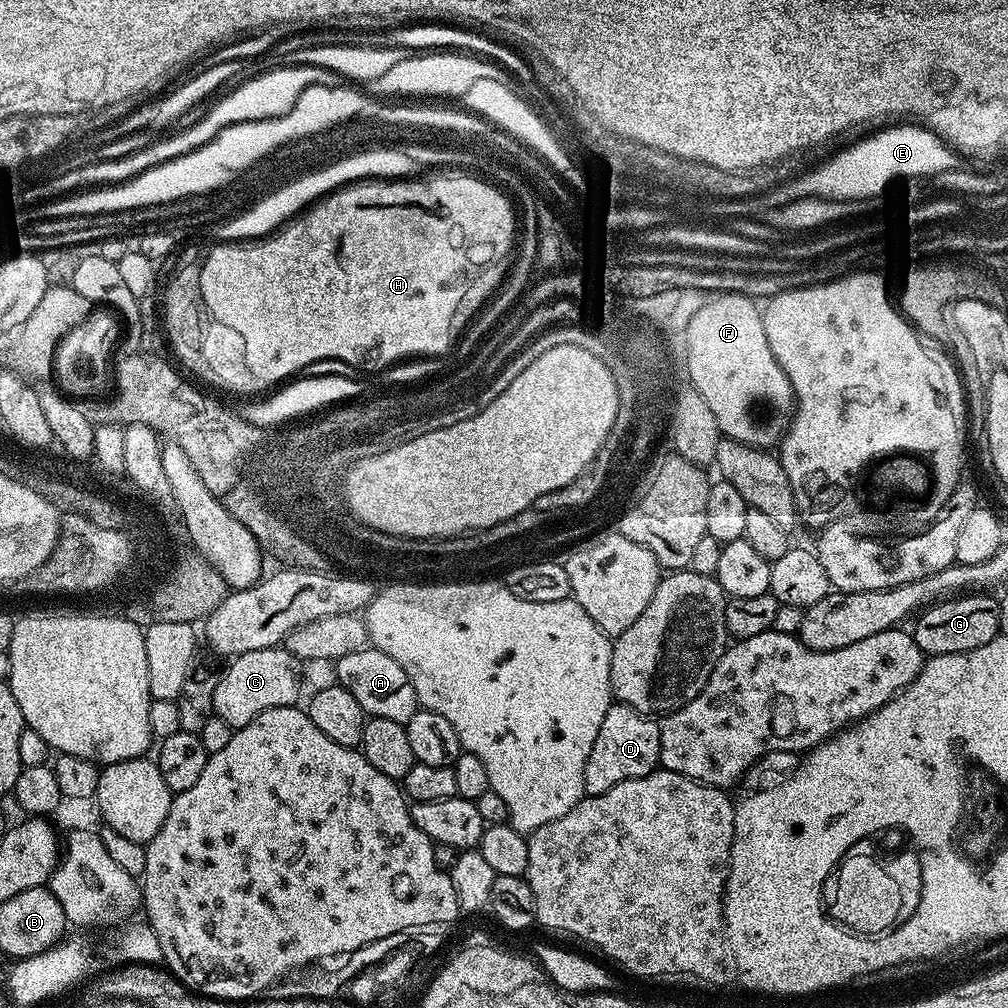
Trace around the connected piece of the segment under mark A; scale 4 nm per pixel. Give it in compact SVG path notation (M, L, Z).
M374 647L354 650L354 654L346 654L335 661L337 684L341 684L354 698L358 698L358 706L369 717L390 718L394 722L404 724L418 710L414 686L410 678L406 678L406 670L390 658L390 654L382 654L382 650Z

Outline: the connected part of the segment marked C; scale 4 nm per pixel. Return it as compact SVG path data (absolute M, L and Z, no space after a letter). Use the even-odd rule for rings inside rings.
M287 647L252 650L231 661L220 673L218 687L214 689L213 713L232 729L250 723L262 710L291 708L299 698L301 661L288 652Z

